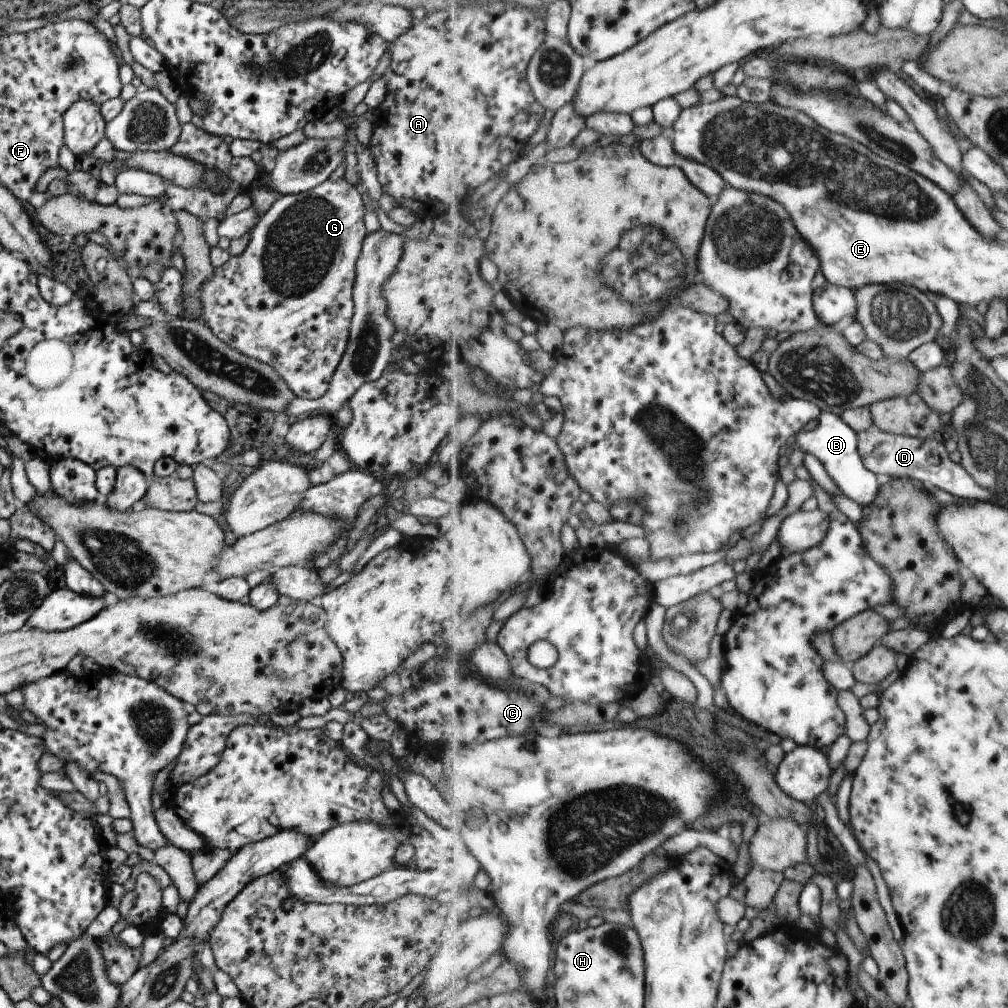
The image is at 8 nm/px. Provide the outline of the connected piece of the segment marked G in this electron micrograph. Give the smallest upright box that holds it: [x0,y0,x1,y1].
[194,177,366,399]

